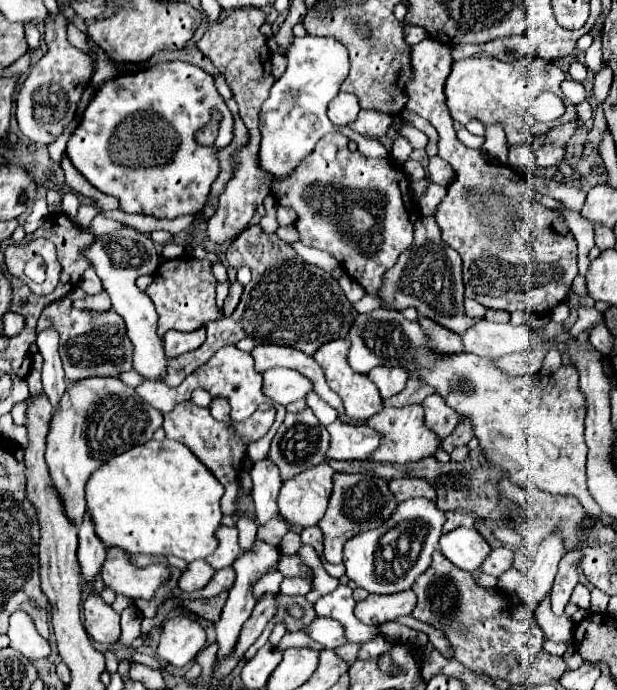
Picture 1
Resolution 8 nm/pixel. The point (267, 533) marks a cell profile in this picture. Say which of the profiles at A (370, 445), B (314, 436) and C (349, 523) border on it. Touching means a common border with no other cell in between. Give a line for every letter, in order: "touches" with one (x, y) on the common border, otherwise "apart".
A: apart
B: apart
C: apart

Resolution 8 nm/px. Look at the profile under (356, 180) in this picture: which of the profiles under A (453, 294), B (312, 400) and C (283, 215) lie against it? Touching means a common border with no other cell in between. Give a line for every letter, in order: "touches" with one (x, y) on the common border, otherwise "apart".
A: touches (399, 255)
B: apart
C: touches (291, 209)

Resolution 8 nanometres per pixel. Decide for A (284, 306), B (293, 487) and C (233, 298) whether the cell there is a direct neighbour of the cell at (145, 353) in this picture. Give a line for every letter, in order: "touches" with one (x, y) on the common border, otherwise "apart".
A: touches (165, 369)
B: apart
C: apart

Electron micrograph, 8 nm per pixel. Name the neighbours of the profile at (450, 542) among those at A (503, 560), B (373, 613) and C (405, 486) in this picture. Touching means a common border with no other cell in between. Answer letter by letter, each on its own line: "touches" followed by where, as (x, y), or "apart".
A: touches (487, 556)
B: apart
C: apart

